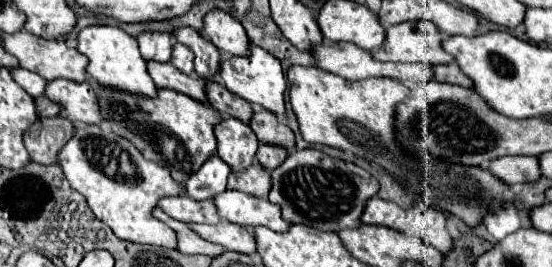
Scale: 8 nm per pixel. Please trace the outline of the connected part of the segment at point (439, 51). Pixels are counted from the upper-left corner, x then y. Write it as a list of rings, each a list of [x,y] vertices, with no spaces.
[[[402,22],[386,30],[386,40],[372,52],[382,62],[418,62],[418,64],[450,64],[454,56],[444,52],[442,34],[432,22]]]

